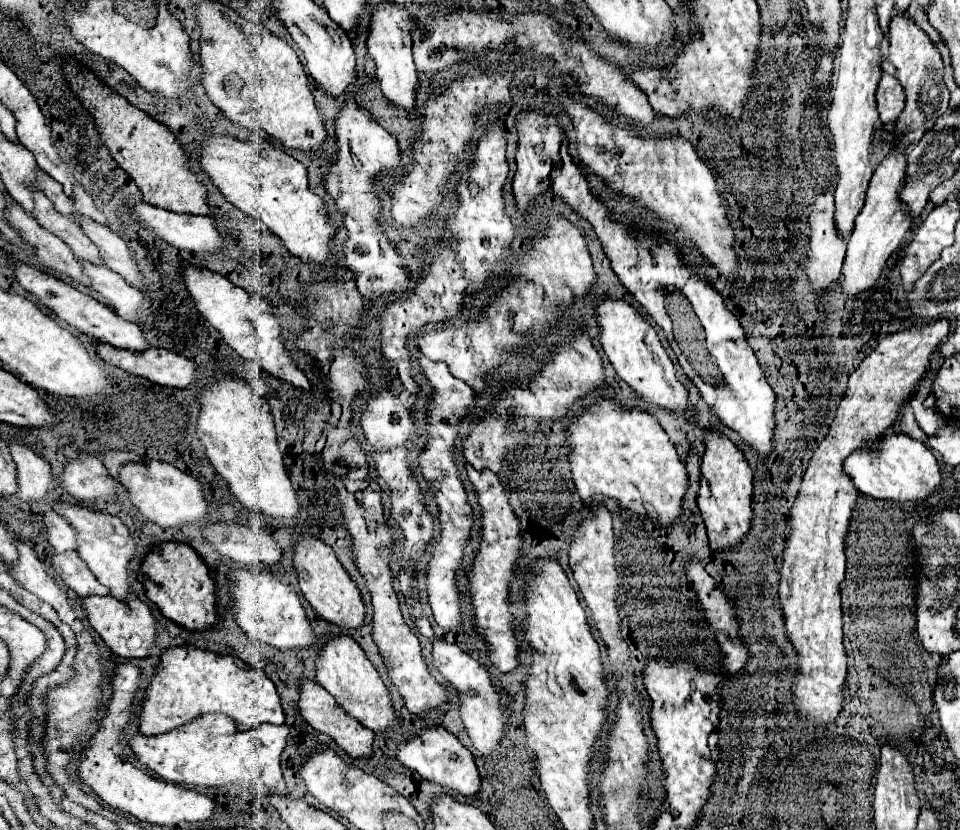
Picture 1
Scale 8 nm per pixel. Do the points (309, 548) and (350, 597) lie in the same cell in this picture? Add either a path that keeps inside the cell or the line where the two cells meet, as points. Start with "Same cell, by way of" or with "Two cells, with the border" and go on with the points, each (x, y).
Same cell, by way of (349, 594)

